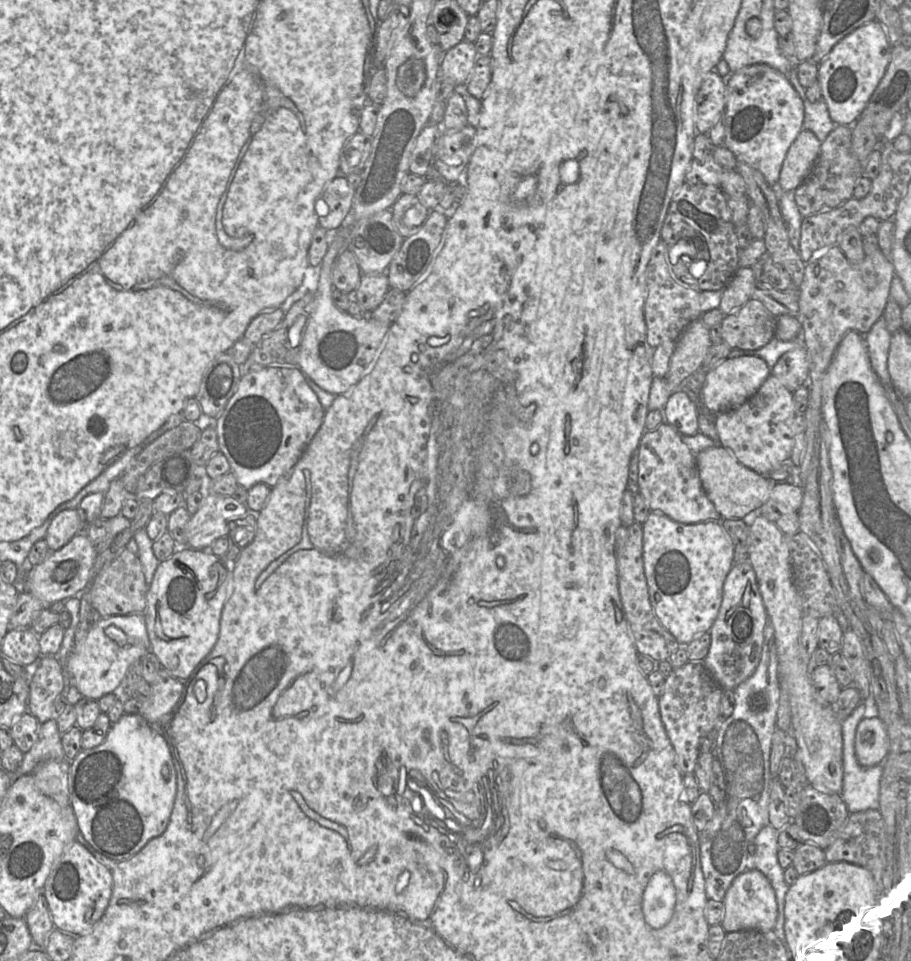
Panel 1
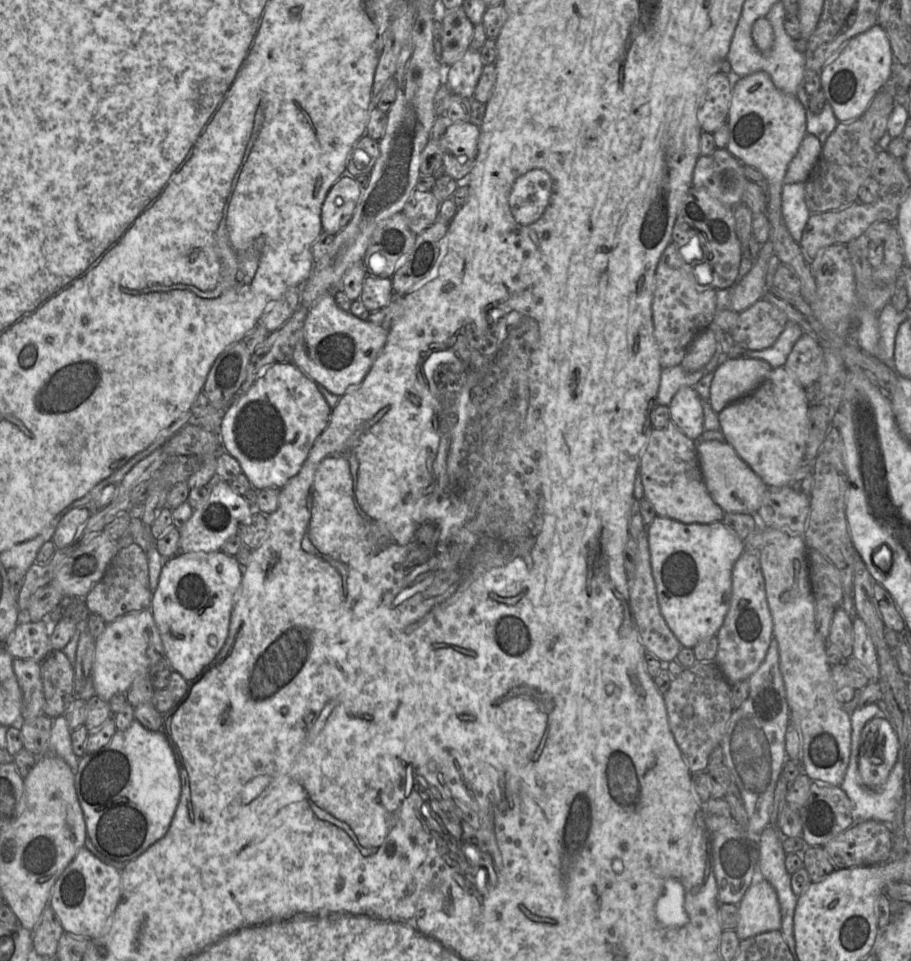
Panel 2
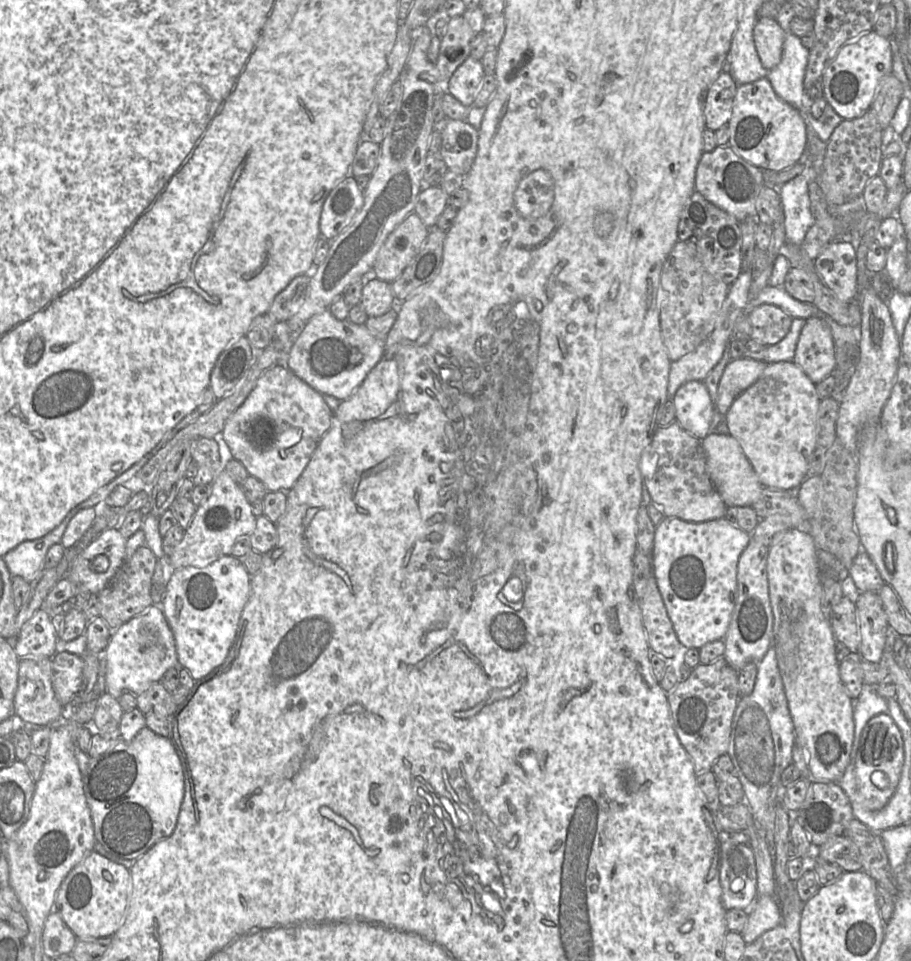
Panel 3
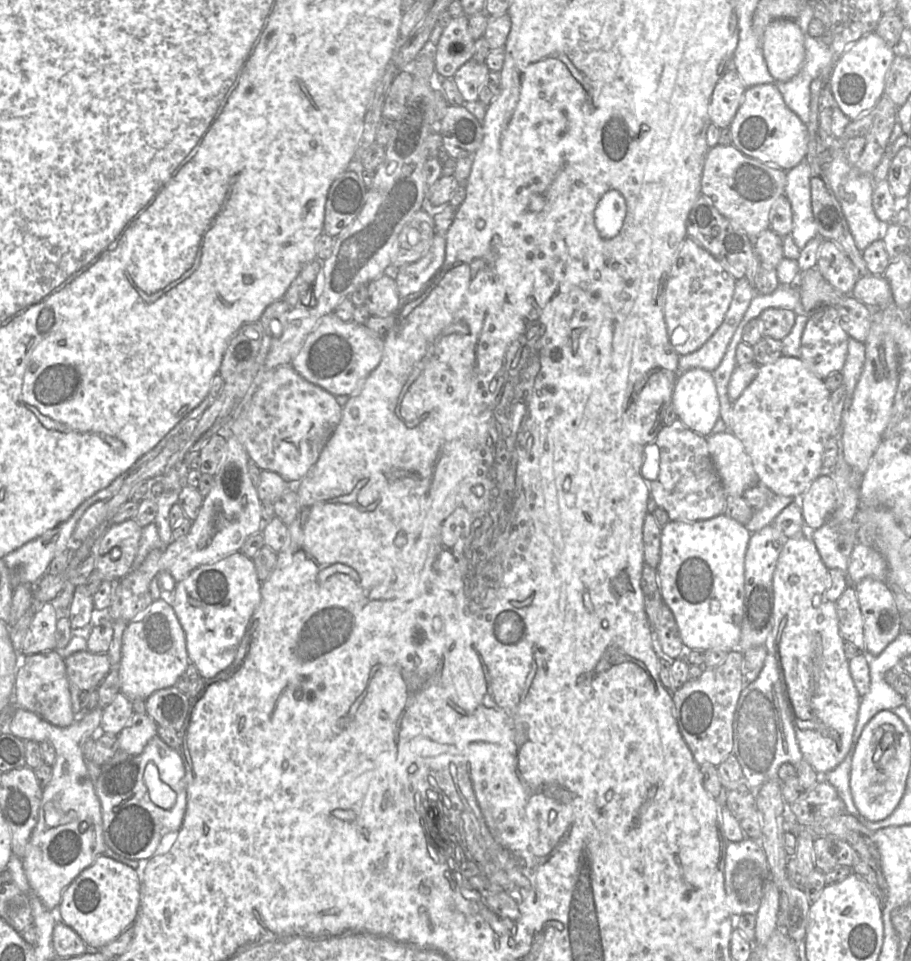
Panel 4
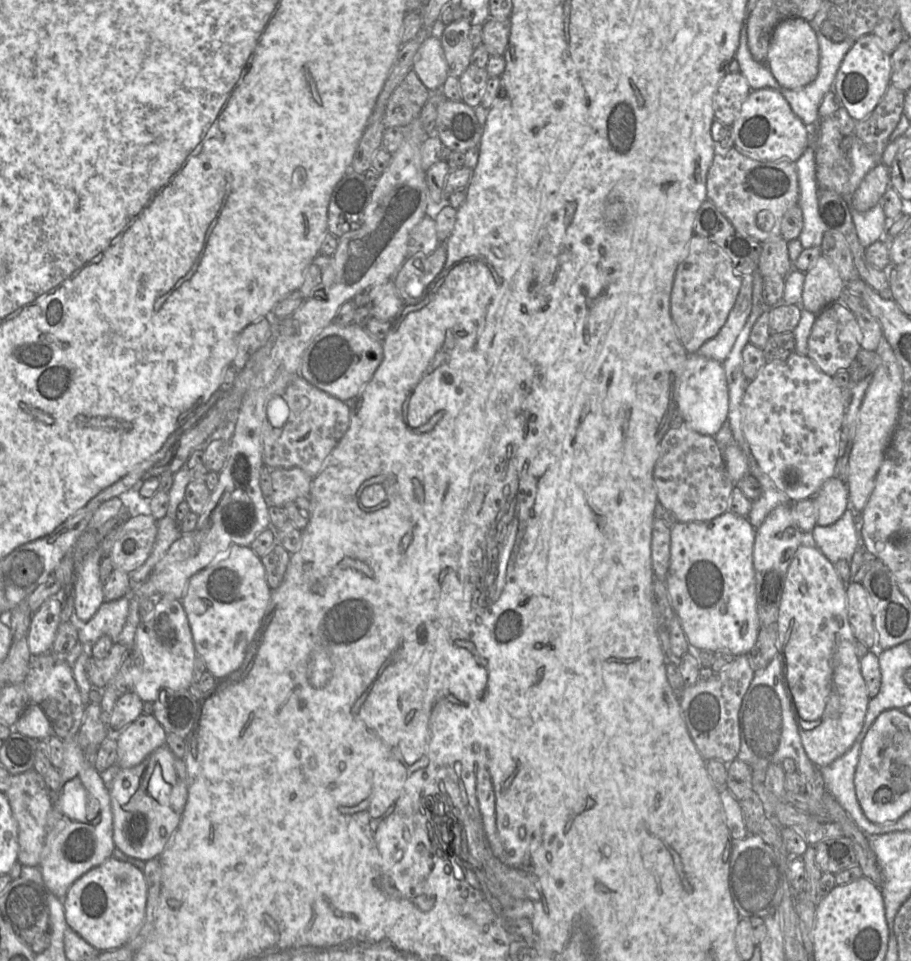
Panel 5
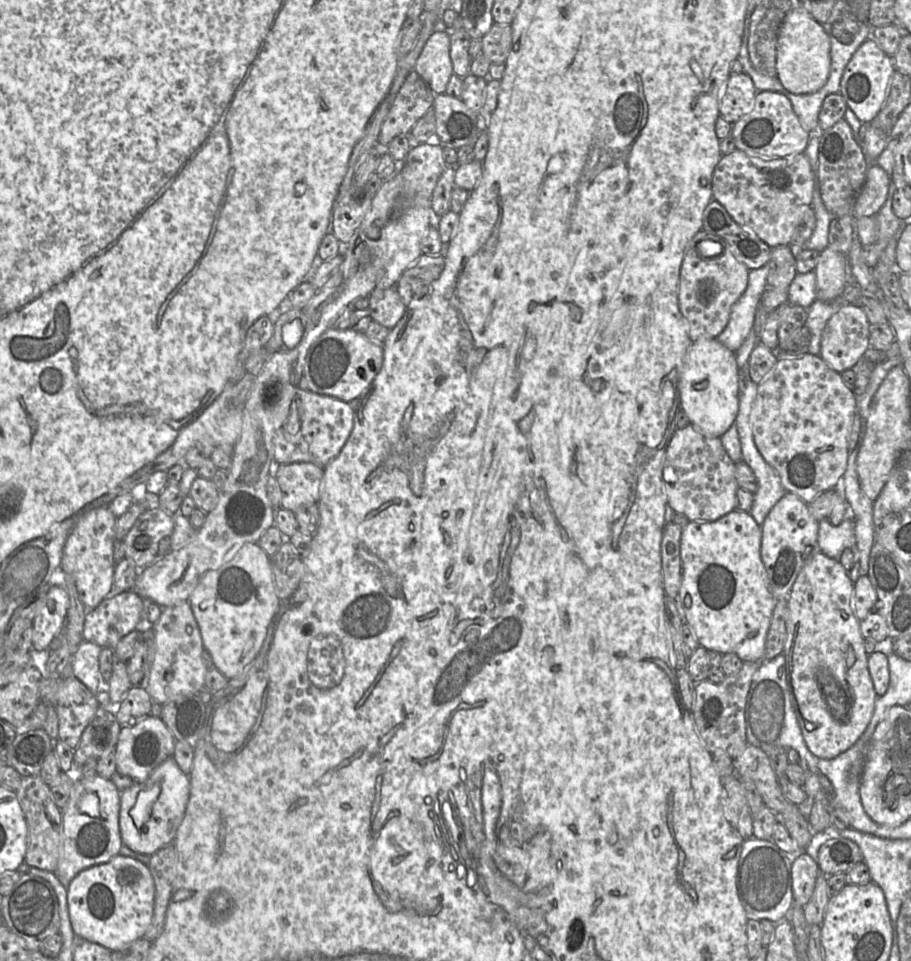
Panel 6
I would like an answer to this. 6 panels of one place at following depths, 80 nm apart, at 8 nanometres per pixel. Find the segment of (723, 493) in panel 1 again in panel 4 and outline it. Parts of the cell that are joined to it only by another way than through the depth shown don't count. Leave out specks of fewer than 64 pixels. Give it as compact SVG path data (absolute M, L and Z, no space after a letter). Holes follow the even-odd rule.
M731 432L711 433L706 438L710 456L728 497L743 496L747 489L759 482L752 460L740 439Z

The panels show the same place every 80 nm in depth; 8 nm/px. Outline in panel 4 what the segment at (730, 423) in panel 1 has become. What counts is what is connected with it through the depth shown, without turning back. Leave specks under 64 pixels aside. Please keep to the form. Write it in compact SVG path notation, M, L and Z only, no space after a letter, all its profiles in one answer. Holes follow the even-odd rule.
M782 356L759 367L757 376L733 403L731 433L743 443L759 482L775 495L800 498L822 473L823 455L830 437L831 392L800 357Z

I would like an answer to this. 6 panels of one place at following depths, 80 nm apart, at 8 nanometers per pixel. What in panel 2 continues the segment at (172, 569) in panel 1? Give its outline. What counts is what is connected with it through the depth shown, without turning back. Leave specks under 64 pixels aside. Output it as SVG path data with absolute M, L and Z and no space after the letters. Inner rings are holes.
M221 551L179 552L164 560L150 610L166 659L187 682L194 680L223 647L243 570L234 557Z

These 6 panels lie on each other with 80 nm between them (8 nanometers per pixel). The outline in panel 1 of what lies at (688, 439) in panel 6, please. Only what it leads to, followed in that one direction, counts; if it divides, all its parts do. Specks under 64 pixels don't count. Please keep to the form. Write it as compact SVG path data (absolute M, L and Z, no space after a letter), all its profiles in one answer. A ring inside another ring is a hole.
M662 423L654 430L645 431L638 446L638 487L651 511L670 519L693 524L720 521L721 516L707 497L697 469L696 456L683 437L670 424Z

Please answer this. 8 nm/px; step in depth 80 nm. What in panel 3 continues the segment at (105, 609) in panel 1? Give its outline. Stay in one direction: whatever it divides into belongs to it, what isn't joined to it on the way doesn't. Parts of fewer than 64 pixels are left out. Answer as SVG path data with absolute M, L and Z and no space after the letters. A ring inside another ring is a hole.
M146 545L140 546L130 558L125 557L125 561L116 575L96 595L96 608L99 616L106 621L111 635L121 625L152 605L151 584L157 561L157 556Z

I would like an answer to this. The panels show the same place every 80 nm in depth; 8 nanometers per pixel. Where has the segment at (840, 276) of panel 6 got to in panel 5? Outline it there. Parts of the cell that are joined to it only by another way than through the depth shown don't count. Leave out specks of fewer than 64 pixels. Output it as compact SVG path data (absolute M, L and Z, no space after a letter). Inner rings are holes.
M820 255L814 266L805 272L802 309L814 314L836 302L846 289L837 269L823 255Z

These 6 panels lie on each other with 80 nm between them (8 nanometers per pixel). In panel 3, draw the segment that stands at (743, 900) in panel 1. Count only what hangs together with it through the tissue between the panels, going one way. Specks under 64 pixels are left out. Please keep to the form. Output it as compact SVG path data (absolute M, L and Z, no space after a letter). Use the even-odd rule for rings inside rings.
M760 895L757 896L753 905L749 908L749 910L744 910L748 913L748 921L745 928L740 932L746 944L749 944L755 941L759 936L761 936L766 931L773 929L781 924L781 910L776 896L768 896L768 895Z

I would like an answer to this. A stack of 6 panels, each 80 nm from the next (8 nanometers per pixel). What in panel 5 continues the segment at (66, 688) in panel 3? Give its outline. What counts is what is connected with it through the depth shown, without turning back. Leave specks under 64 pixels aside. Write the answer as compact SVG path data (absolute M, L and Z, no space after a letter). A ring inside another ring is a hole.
M116 642L105 658L90 658L87 663L87 675L91 684L98 688L105 688L120 670L125 658L131 654L131 650Z

